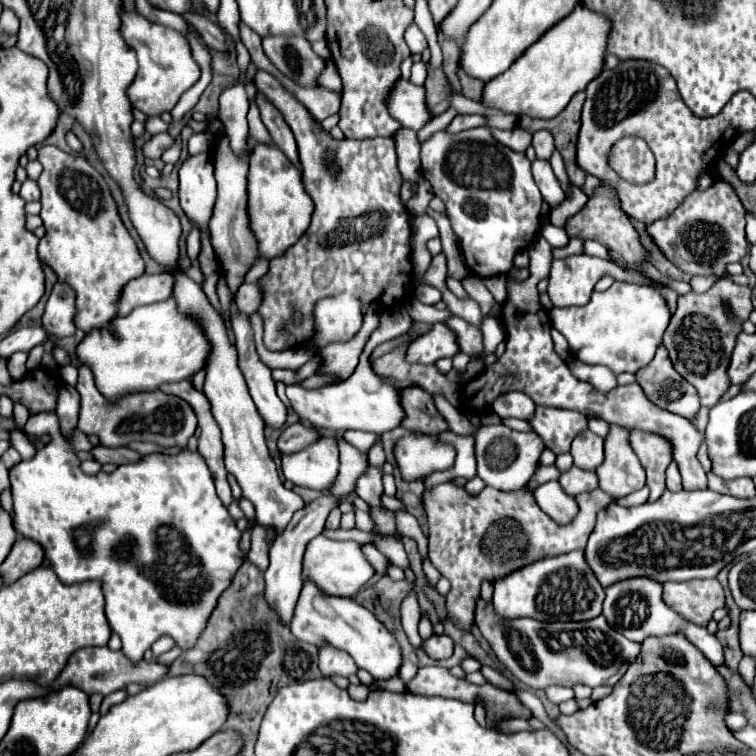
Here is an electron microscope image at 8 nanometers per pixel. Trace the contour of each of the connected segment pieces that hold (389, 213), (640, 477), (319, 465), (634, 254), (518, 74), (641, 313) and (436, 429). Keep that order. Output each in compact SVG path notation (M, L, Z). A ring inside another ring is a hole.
M257 71L253 79L255 87L267 95L267 99L281 111L285 123L291 127L297 149L299 161L303 171L303 183L307 193L315 203L313 219L305 235L289 247L281 257L271 259L269 273L259 281L265 299L259 307L259 315L265 321L265 347L269 351L287 351L305 345L313 339L315 323L315 303L323 297L337 297L343 293L355 293L361 301L361 313L367 313L371 303L381 303L383 307L401 305L401 301L413 295L413 277L411 277L411 221L409 211L401 203L399 189L401 189L401 173L397 169L397 155L395 155L395 141L393 137L373 137L365 141L355 139L333 139L329 131L325 131L309 111L289 93L273 75L267 71ZM301 313L301 321L295 323L293 315Z
M611 425L605 439L605 461L597 469L599 487L613 499L621 499L645 485L645 471L627 439L629 431Z
M319 437L293 455L283 455L283 475L299 487L325 489L337 477L339 455L335 437Z
M599 187L599 191L587 201L587 205L567 221L565 229L571 237L593 239L593 241L599 241L601 245L605 245L619 267L623 267L625 263L645 261L645 249L639 243L637 231L629 223L625 211L621 211L621 207L617 207L617 199L613 199L613 191L605 191L605 187Z
M577 5L571 15L553 25L509 71L491 79L483 91L483 105L497 107L505 113L529 115L537 119L551 119L559 115L577 91L583 91L593 81L605 63L607 39L611 33L611 19Z
M615 281L605 293L595 291L591 301L583 307L551 309L553 327L565 335L577 359L589 365L605 365L615 375L635 373L655 357L669 319L669 305L657 289L619 281Z
M407 387L403 403L407 413L403 423L405 429L417 433L429 433L429 435L439 435L449 429L447 421L437 411L433 397L421 387Z

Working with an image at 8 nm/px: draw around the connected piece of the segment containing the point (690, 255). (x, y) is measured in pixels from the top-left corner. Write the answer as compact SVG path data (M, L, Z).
M717 179L705 191L689 195L673 215L649 223L647 233L667 259L689 275L723 277L729 263L741 261L747 255L745 209L733 187L723 179Z

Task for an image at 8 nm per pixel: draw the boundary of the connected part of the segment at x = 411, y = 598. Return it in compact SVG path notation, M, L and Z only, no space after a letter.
M414 591L403 600L401 604L401 623L410 643L421 649L422 639L418 633L418 623L421 618L417 595Z

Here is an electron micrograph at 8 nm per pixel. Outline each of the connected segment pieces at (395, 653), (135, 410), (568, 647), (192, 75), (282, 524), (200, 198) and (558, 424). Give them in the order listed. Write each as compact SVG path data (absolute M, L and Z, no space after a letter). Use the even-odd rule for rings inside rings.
M307 579L303 581L303 591L291 619L291 629L295 631L297 639L309 641L311 645L331 645L333 649L343 649L353 657L359 669L369 671L377 681L395 677L403 663L401 647L395 635L369 609L365 609L351 597L325 595L313 581Z
M87 365L79 367L79 383L77 391L81 395L81 413L79 413L79 429L85 435L97 435L99 443L105 447L123 447L131 441L153 441L161 447L187 447L189 437L197 429L197 417L193 407L163 391L143 391L129 393L115 403L105 401L105 397L95 387L93 373Z
M479 597L475 607L475 623L489 641L497 659L513 673L513 677L531 689L545 689L549 685L573 687L577 683L589 687L613 687L625 675L627 665L633 663L641 653L641 643L633 643L613 631L603 615L579 623L541 623L533 617L505 619L495 613L493 603L485 603ZM587 653L609 657L609 665L597 665Z
M123 11L121 13L121 35L129 47L137 53L139 71L135 75L135 81L127 89L127 97L131 105L145 115L161 115L163 111L171 111L179 97L193 87L199 81L199 65L191 57L191 47L187 39L169 29L161 27L157 23L147 21L143 15L135 11Z
M173 271L173 275L175 275L173 299L177 301L179 309L185 315L195 317L203 325L203 331L209 337L209 343L213 347L213 353L205 365L207 377L205 377L203 393L207 395L207 399L211 403L213 417L223 433L225 467L231 475L237 477L237 481L243 489L243 497L255 505L257 523L263 527L271 527L273 531L277 531L275 535L281 535L285 531L289 519L293 517L293 513L305 507L305 501L297 493L293 493L291 489L285 489L285 485L281 483L281 479L277 475L277 467L275 467L275 463L269 455L269 449L265 445L265 435L263 435L265 421L259 415L259 411L247 391L245 377L241 375L241 371L237 367L237 349L229 343L227 333L225 333L225 325L223 325L219 313L209 305L203 289L197 283L189 281L189 277L185 277L183 273Z
M207 153L189 157L179 169L179 203L185 215L205 231L217 199L213 165Z
M535 407L529 423L533 431L543 439L545 447L557 455L569 451L573 437L587 429L587 415L567 409Z

